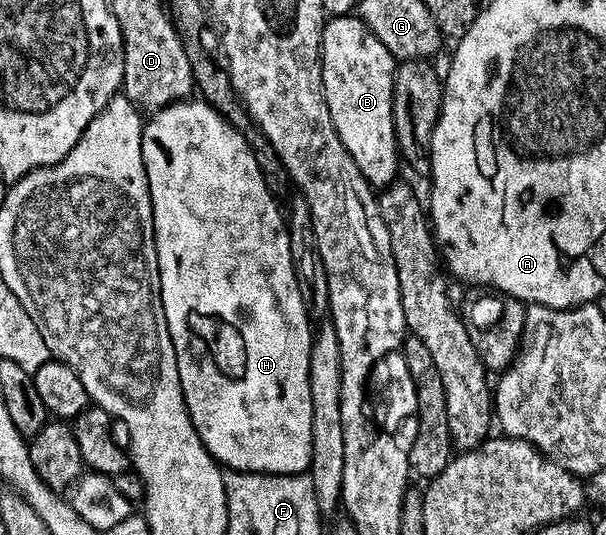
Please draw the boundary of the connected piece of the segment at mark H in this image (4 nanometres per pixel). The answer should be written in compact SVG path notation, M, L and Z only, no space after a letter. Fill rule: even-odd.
M179 100L174 105L166 106L164 109L157 111L151 118L154 119L151 122L149 119L142 127L142 159L146 165L146 175L150 185L150 199L154 209L154 243L158 253L158 275L160 276L160 292L162 293L162 303L164 304L164 316L166 317L168 332L176 352L176 368L180 372L180 388L184 396L184 404L188 408L192 424L196 428L200 440L206 445L206 451L214 457L215 462L223 467L247 474L265 474L267 476L285 476L309 471L310 453L312 452L312 392L310 391L310 343L312 341L312 325L310 326L310 324L312 324L312 318L308 313L308 303L302 299L300 288L297 287L292 252L290 251L287 219L284 217L284 214L278 211L278 206L274 203L277 202L275 195L271 194L270 189L264 184L264 176L252 156L250 146L244 140L244 136L240 136L240 132L236 132L236 128L232 128L232 124L227 122L221 114L213 110L208 103L201 100Z

